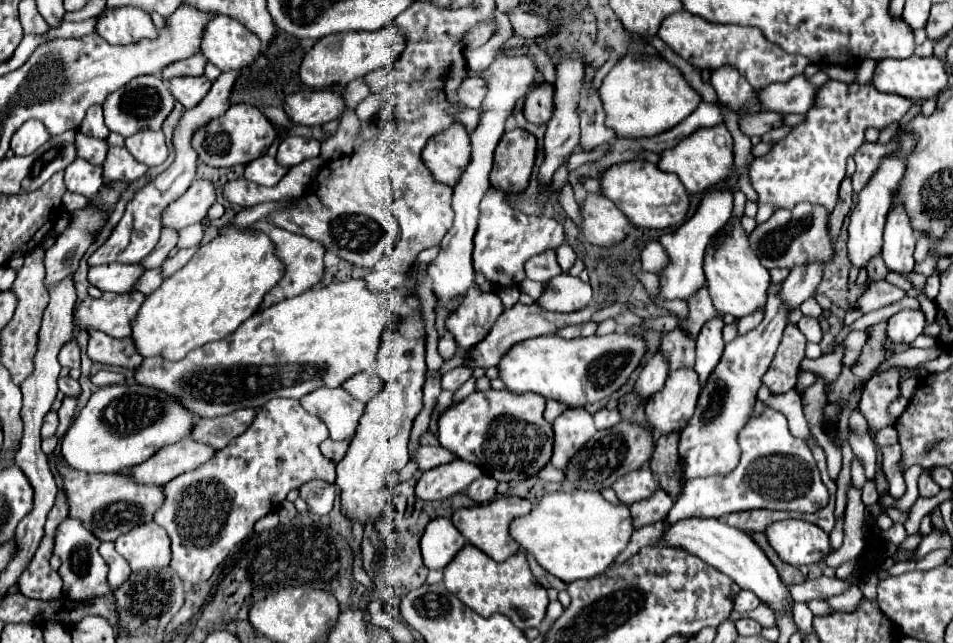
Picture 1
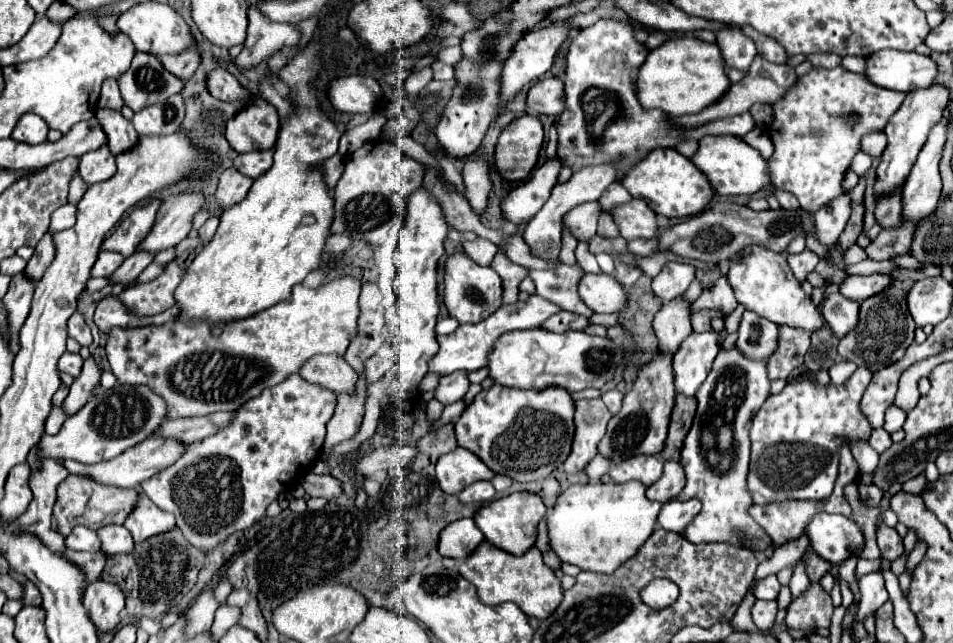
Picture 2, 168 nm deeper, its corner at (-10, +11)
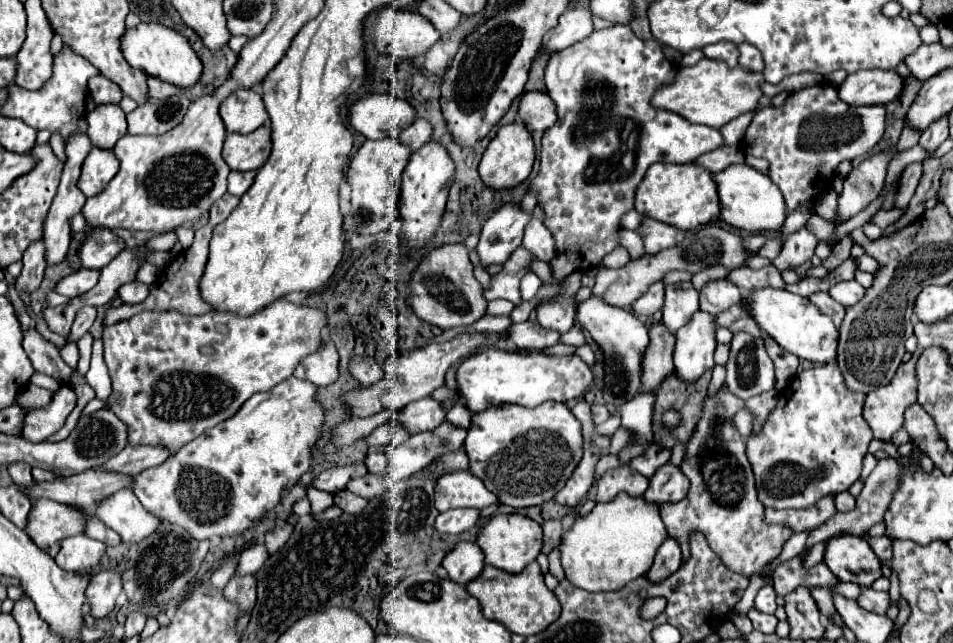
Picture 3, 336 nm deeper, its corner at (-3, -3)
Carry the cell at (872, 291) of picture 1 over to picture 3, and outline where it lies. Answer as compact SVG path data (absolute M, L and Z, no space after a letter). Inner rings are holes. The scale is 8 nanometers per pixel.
M840 281L840 283L832 285L828 293L830 293L838 303L842 303L844 307L850 307L850 305L856 305L856 303L864 297L864 291L866 291L866 289L864 289L860 283L856 283L856 281Z

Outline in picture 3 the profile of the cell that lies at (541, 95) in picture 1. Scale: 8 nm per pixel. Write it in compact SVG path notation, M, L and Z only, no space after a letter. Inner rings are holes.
M530 91L520 99L518 117L528 131L546 131L556 123L556 105L546 93Z

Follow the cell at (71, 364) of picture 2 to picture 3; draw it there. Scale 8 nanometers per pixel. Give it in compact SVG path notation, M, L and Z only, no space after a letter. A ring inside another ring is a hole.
M36 329L24 331L22 347L28 353L28 357L30 357L30 361L32 361L32 365L34 365L36 371L54 377L62 385L70 383L70 375L74 373L74 369L70 369L62 361L56 345L52 345L50 341L46 341Z

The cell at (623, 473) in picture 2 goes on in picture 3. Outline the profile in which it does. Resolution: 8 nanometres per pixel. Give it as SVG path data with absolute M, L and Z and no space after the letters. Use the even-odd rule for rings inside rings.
M628 465L616 467L606 471L598 481L598 501L612 501L620 491L626 491L628 495L644 495L648 489L648 479L634 471Z

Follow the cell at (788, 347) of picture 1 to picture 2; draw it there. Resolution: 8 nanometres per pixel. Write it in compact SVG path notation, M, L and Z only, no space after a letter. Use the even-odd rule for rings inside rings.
M781 327L779 329L779 349L769 359L769 377L771 379L787 379L789 373L803 365L805 353L811 345L811 331L797 327Z

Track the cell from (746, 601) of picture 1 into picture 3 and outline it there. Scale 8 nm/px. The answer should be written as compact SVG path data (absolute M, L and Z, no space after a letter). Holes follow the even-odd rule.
M764 585L758 595L756 595L756 601L754 601L754 607L758 611L764 611L764 613L774 613L776 611L776 591L772 585Z

